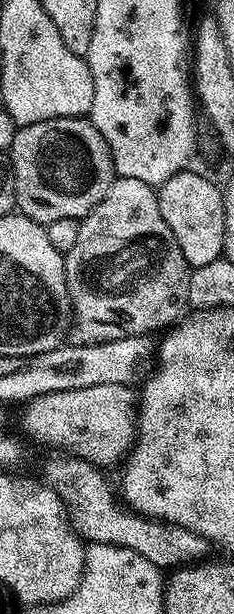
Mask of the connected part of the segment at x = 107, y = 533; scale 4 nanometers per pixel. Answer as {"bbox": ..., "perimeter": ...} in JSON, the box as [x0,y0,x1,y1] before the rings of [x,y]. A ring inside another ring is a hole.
{"bbox":[44,456,210,568],"perimeter":[[[73,456],[65,457],[47,464],[44,478],[62,497],[74,529],[87,543],[107,542],[113,546],[132,548],[132,552],[140,552],[140,556],[152,560],[152,564],[159,568],[177,568],[183,564],[197,563],[207,557],[206,552],[210,546],[205,538],[183,526],[138,514],[119,501],[115,487],[114,490],[110,487],[109,480],[102,475],[105,473],[93,462]]]}

